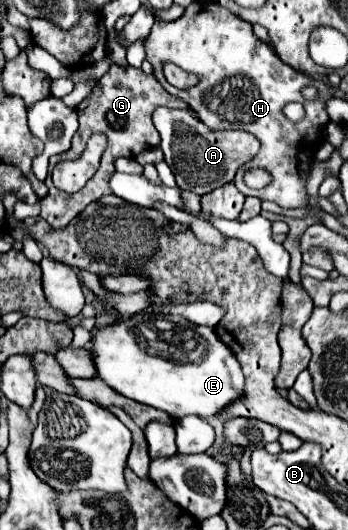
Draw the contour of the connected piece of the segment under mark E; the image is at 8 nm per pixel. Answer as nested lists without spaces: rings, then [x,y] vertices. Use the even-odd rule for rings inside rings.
[[[135,315],[119,325],[109,323],[107,327],[97,331],[93,353],[95,353],[97,373],[105,383],[109,383],[109,387],[113,387],[121,395],[131,397],[139,403],[167,411],[173,419],[181,419],[187,415],[197,415],[201,419],[207,419],[211,415],[221,413],[227,405],[231,405],[233,401],[245,395],[245,389],[243,389],[245,375],[233,351],[217,337],[213,327],[193,325],[191,321],[185,321],[185,317]]]

